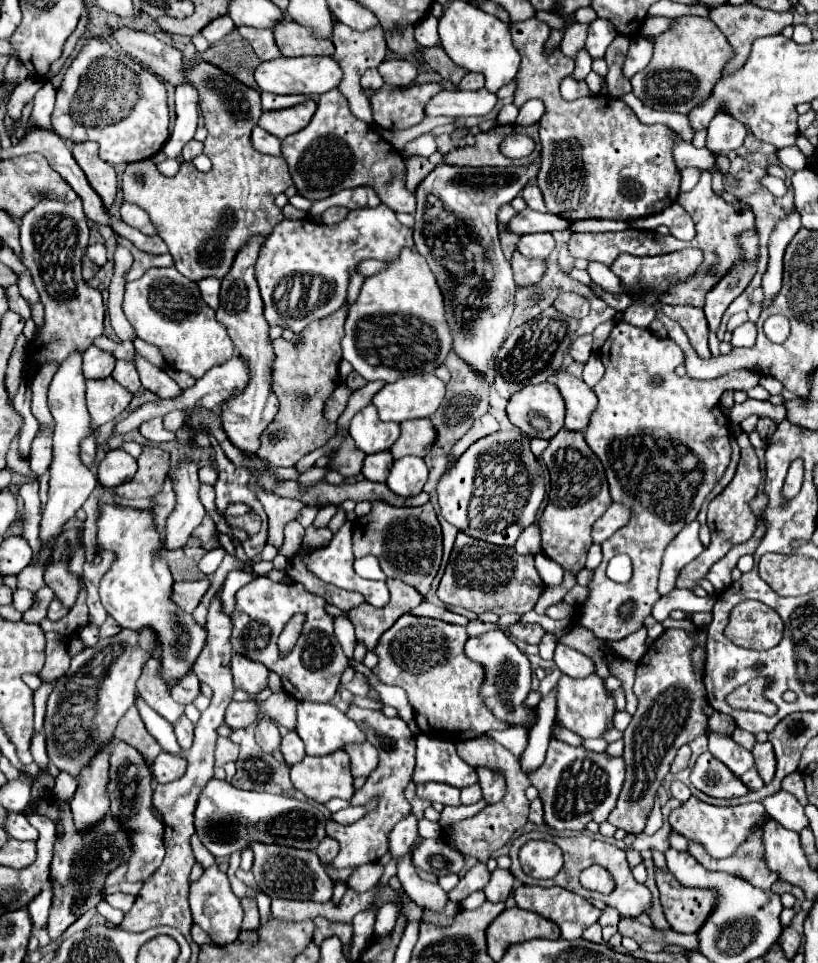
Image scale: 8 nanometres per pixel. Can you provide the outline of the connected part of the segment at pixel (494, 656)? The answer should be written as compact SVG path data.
M489 631L485 635L479 637L469 637L469 641L465 643L465 655L469 659L473 659L475 663L481 663L485 679L481 683L481 699L485 703L485 707L501 721L505 721L509 727L521 725L525 729L531 729L535 725L537 719L531 719L533 709L525 705L525 699L531 691L531 663L529 659L521 653L521 649L501 631Z

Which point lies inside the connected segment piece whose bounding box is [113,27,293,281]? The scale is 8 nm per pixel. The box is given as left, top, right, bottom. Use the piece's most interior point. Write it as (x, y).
(205, 218)

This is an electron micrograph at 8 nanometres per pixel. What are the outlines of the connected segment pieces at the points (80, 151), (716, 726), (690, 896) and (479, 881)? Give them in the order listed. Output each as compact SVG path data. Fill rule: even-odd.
M93 141L73 143L71 153L77 165L85 171L91 187L101 195L105 207L109 207L117 193L117 179L115 179L113 167L99 157L99 145Z
M713 713L713 717L709 719L709 729L713 731L727 731L727 735L733 733L735 723L729 719L729 715L721 715L721 713Z
M657 869L655 879L671 929L679 933L695 933L713 907L713 891L685 889L673 879L671 873L663 873L661 869Z
M477 863L475 867L471 867L471 869L461 877L461 881L457 883L457 887L451 889L451 891L447 893L447 897L449 897L451 901L455 901L455 903L461 903L469 893L483 889L487 881L489 881L489 869L487 869L487 865L485 863Z

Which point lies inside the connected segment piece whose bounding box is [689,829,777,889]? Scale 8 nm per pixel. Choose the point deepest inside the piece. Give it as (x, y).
(746, 864)

